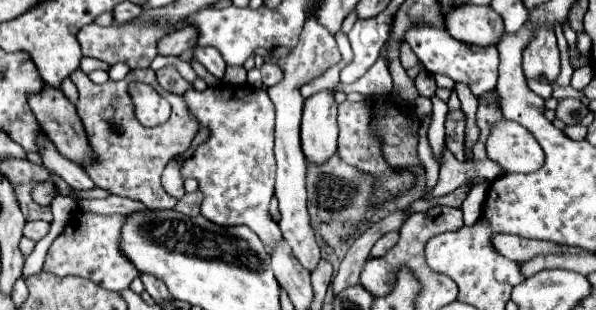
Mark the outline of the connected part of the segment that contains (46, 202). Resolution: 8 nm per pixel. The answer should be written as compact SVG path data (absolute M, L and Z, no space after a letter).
M46 180L46 182L36 184L36 188L32 190L32 198L34 198L38 204L42 204L42 206L50 206L56 194L58 194L58 192L56 192L52 180Z

